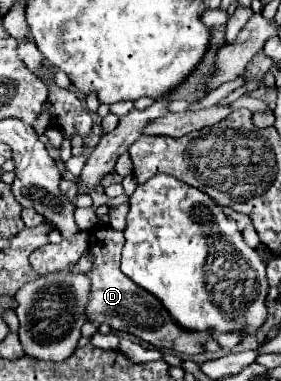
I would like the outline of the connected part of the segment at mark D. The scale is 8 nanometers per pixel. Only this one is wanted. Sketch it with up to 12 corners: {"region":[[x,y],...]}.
{"region":[[124,234],[90,240],[88,320],[154,348],[202,354],[212,334],[178,330],[120,270]]}

